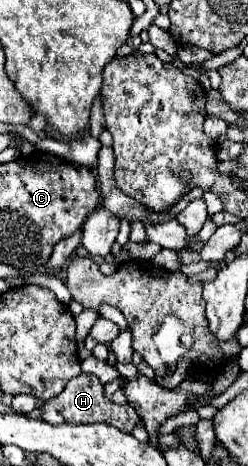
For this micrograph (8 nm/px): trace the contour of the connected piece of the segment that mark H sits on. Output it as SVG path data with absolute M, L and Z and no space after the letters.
M80 373L78 377L70 379L68 387L56 399L46 401L40 407L40 411L42 411L42 419L50 425L62 425L62 423L92 424L104 421L108 425L118 427L124 433L132 433L132 429L140 423L136 409L132 405L118 405L112 399L108 399L104 395L104 385L100 383L100 379L96 375L90 375L90 373Z

